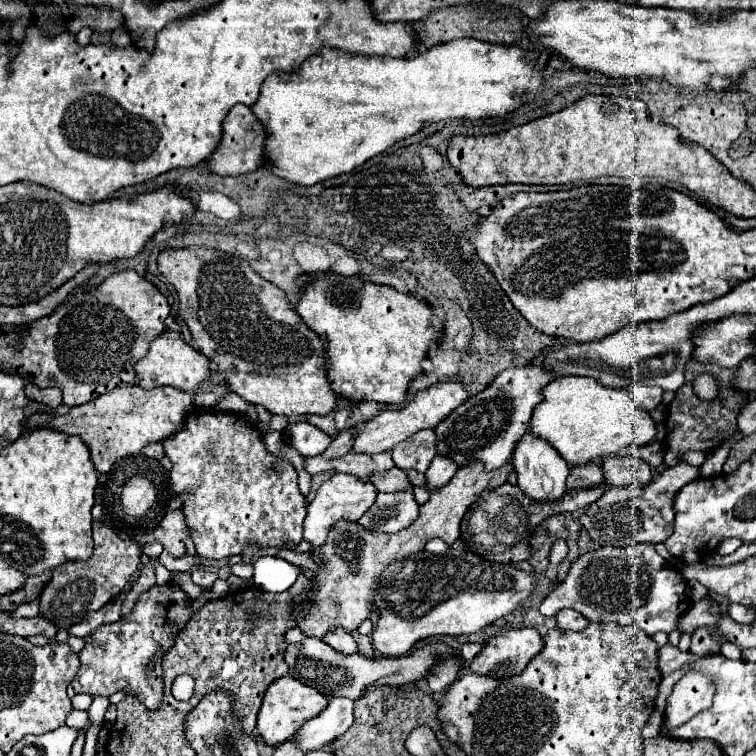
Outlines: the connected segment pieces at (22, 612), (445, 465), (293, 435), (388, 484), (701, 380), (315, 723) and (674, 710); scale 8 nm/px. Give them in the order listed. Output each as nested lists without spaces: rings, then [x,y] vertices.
[[[37,599],[35,601],[29,601],[29,603],[21,603],[11,613],[11,617],[37,617],[37,615],[39,615],[39,603],[37,603]]]
[[[435,455],[435,459],[431,461],[429,469],[427,469],[427,483],[431,489],[435,487],[443,487],[451,481],[451,477],[457,473],[457,465],[453,461],[447,461],[445,457]]]
[[[307,421],[289,423],[287,429],[283,431],[283,443],[293,447],[303,457],[321,455],[321,451],[329,445],[329,441],[331,441],[329,435],[325,435],[323,431],[319,431]]]
[[[393,467],[391,473],[383,473],[383,477],[373,477],[373,483],[377,491],[407,491],[413,489],[413,483],[409,481],[407,473],[403,469]]]
[[[701,375],[697,377],[695,381],[695,393],[701,397],[701,399],[713,399],[717,395],[717,385],[715,385],[715,379],[711,375]]]
[[[333,697],[319,717],[305,721],[295,735],[295,747],[303,753],[323,749],[331,745],[339,735],[343,735],[353,725],[353,701],[345,697]]]
[[[697,671],[687,673],[673,687],[673,693],[667,699],[665,707],[665,731],[673,731],[687,723],[693,715],[707,709],[713,699],[713,683],[711,677],[701,675]]]

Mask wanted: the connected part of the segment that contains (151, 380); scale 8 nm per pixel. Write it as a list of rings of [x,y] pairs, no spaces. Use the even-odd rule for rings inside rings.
[[[167,331],[165,335],[161,335],[159,339],[155,339],[151,343],[151,349],[149,349],[147,357],[143,357],[135,365],[135,371],[141,377],[139,385],[143,389],[153,389],[153,387],[161,387],[161,385],[173,385],[179,391],[195,395],[197,389],[209,385],[209,381],[211,381],[209,359],[203,353],[199,353],[197,349],[189,347],[185,341],[181,341],[175,331]]]

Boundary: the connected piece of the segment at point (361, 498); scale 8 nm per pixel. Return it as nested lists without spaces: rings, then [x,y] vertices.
[[[335,473],[329,481],[325,481],[319,487],[315,499],[307,507],[307,517],[303,521],[303,539],[309,541],[313,547],[323,545],[323,539],[327,537],[327,531],[331,529],[331,525],[335,521],[339,521],[339,519],[357,521],[371,507],[371,503],[375,503],[375,497],[377,497],[377,491],[371,483],[363,483],[351,475]]]

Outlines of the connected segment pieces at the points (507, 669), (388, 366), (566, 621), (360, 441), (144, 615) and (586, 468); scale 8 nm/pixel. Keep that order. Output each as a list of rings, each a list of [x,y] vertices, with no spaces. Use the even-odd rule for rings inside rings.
[[[505,629],[483,645],[481,653],[471,661],[469,671],[493,679],[513,677],[527,667],[539,649],[543,649],[543,639],[537,629]]]
[[[333,271],[317,273],[315,279],[305,289],[297,305],[297,313],[323,341],[327,341],[327,375],[331,387],[337,395],[343,395],[349,401],[377,401],[377,403],[403,403],[411,381],[421,375],[421,361],[427,359],[427,353],[433,343],[439,343],[443,337],[441,323],[435,311],[419,301],[413,295],[399,293],[389,285],[379,285],[365,281],[357,275],[345,277]]]
[[[561,609],[557,613],[557,627],[561,631],[583,631],[587,625],[589,625],[589,621],[573,609]]]
[[[437,383],[425,391],[419,391],[415,395],[415,399],[411,403],[407,403],[407,407],[403,407],[399,411],[383,411],[377,417],[369,419],[367,423],[359,425],[357,433],[353,433],[351,451],[367,453],[367,455],[391,451],[393,445],[411,437],[413,433],[417,433],[421,429],[433,429],[443,417],[447,417],[455,407],[459,407],[467,397],[469,397],[469,393],[463,389],[461,383]]]
[[[175,583],[163,587],[155,585],[139,599],[129,617],[125,617],[123,621],[119,619],[117,623],[101,625],[93,635],[85,637],[85,647],[79,653],[81,667],[75,679],[71,681],[75,693],[111,697],[115,691],[125,689],[129,695],[139,695],[147,709],[157,709],[163,697],[161,667],[157,665],[157,669],[147,675],[147,663],[159,647],[167,651],[173,645],[173,635],[183,627],[183,623],[191,615],[189,603],[191,599]]]
[[[591,463],[591,465],[583,465],[583,469],[571,469],[569,477],[567,477],[567,489],[593,489],[593,487],[601,487],[605,483],[603,471],[599,465]]]

